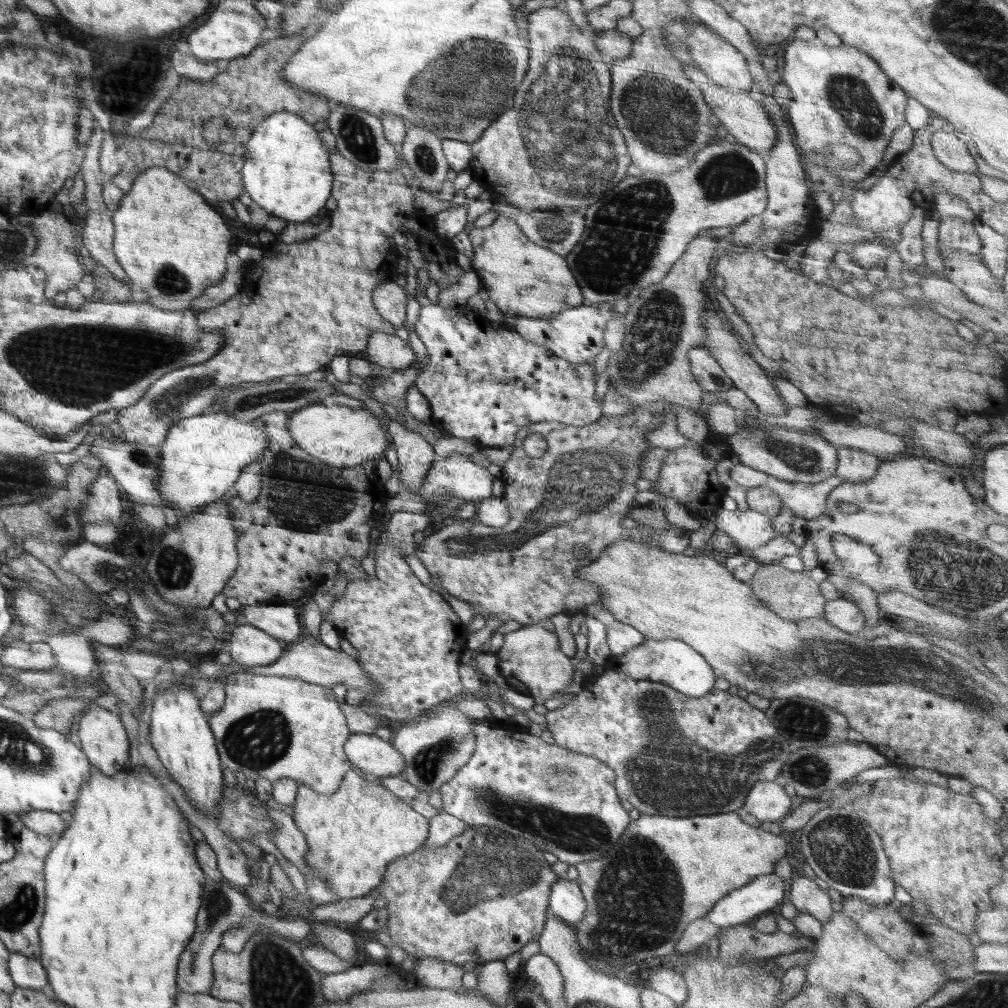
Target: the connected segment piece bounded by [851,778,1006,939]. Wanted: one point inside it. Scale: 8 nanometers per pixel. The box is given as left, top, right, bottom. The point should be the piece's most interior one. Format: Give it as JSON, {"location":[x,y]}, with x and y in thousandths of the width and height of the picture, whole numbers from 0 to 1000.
{"location":[935,841]}

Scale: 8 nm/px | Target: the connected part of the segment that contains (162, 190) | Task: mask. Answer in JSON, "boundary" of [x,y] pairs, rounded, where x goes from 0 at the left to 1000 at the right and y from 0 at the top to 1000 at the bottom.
{"boundary":[[[161,165],[144,169],[132,181],[131,187],[128,188],[129,192],[121,195],[116,208],[111,210],[115,232],[112,235],[112,249],[129,282],[147,294],[179,295],[181,300],[187,300],[220,279],[230,233],[218,212],[212,210],[196,190],[187,187],[175,172]]]}

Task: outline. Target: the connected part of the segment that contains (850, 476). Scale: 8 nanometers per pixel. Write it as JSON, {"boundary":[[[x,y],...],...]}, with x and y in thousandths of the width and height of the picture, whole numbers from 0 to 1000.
{"boundary":[[[849,443],[831,445],[831,461],[828,472],[836,479],[855,480],[863,477],[875,460],[875,455]]]}

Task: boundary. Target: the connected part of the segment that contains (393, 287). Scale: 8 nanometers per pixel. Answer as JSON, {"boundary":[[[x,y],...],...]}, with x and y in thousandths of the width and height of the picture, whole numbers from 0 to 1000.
{"boundary":[[[386,276],[369,291],[371,306],[378,314],[393,325],[402,322],[403,288],[400,280],[389,280]]]}

